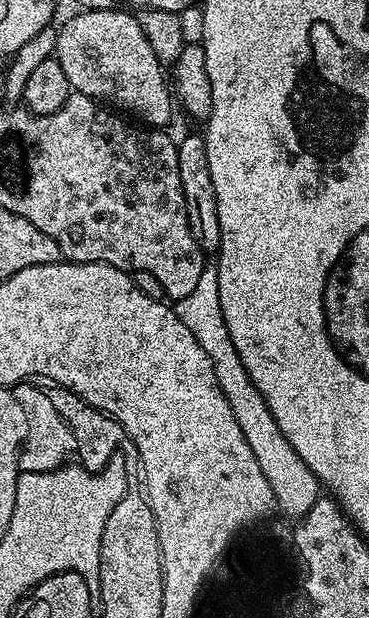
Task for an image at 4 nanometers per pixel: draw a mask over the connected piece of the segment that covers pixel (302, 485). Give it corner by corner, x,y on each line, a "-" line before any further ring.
215,265
204,266
201,277
197,280
197,285
189,292
189,297
181,297
173,303
177,317
181,317
185,329
197,337
197,345
205,349
205,357
213,361
213,373
229,401
229,409
233,409
233,417
237,417
237,425
241,425
241,433
245,433
245,441
249,449
253,449
253,457
257,457
257,465
261,465
261,473
265,473
265,481
269,481
272,500
287,515
301,517
313,509
315,502
321,498
321,484
319,478
301,461
301,457
289,441
285,441
285,435
281,429
277,429
277,421
273,421
273,415
269,413
269,407
265,405
265,399
249,381
249,373
245,373
245,365
241,365
241,357
237,357
237,349
233,349
233,341
229,337
229,329
225,329
225,317
221,313
221,297
219,296
219,268

